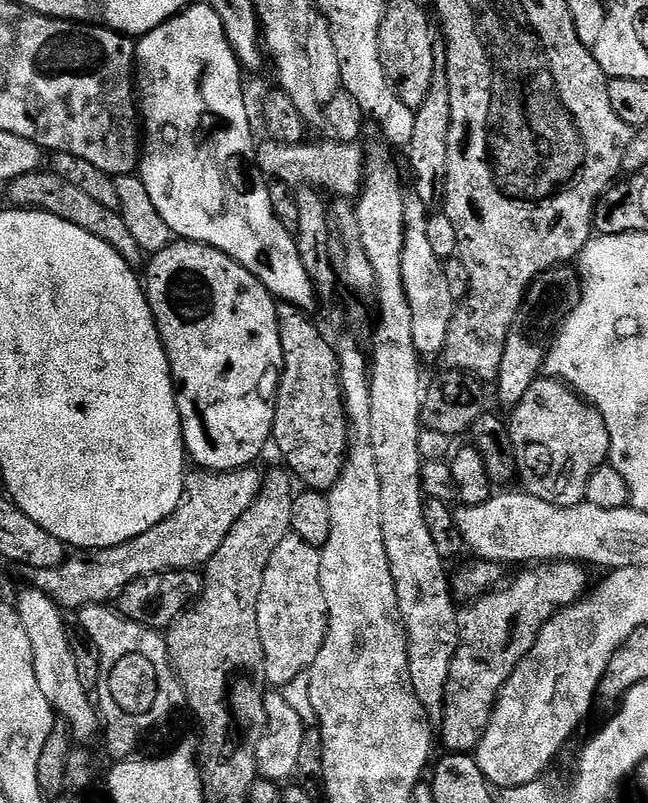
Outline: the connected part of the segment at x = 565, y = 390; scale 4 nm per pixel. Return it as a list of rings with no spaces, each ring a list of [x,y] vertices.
[[[537,378],[511,409],[512,421],[506,424],[507,439],[512,439],[515,475],[524,483],[523,491],[556,508],[574,508],[581,503],[591,476],[605,467],[608,460],[608,428],[576,422],[579,404],[581,397],[567,385],[551,378]]]

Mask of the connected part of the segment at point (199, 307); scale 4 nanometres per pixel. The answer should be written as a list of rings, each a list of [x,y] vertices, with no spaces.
[[[177,239],[170,242],[161,252],[155,253],[148,264],[148,273],[143,273],[142,283],[148,294],[148,305],[160,335],[160,341],[168,355],[168,365],[172,371],[172,382],[176,386],[176,409],[180,415],[180,429],[184,435],[184,450],[189,461],[197,464],[197,469],[207,470],[212,474],[227,474],[238,468],[247,468],[260,456],[260,451],[270,444],[272,437],[272,422],[275,418],[278,387],[280,385],[284,359],[279,338],[279,322],[277,320],[277,301],[264,289],[264,285],[255,280],[236,260],[210,248],[205,244],[193,244],[190,240]]]

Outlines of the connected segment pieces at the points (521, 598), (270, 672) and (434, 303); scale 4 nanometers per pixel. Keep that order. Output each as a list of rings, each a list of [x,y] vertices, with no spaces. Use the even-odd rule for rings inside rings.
[[[573,561],[540,564],[521,572],[506,588],[469,603],[457,613],[457,648],[440,715],[442,740],[448,752],[470,754],[479,747],[505,684],[532,649],[542,626],[557,612],[579,603],[587,593],[587,571]]]
[[[289,534],[270,554],[266,574],[262,578],[262,594],[258,594],[258,634],[264,655],[262,676],[269,680],[271,687],[284,690],[287,684],[303,677],[312,667],[318,650],[322,650],[324,635],[328,633],[328,607],[320,581],[320,552],[311,548],[302,538]]]
[[[409,223],[404,230],[402,282],[410,306],[410,318],[414,322],[414,346],[421,358],[439,357],[448,341],[448,333],[452,331],[454,299],[444,269],[445,265],[434,256],[426,228]]]

